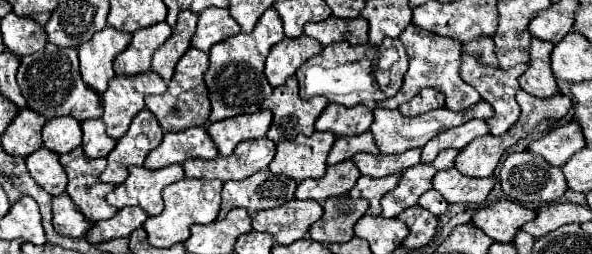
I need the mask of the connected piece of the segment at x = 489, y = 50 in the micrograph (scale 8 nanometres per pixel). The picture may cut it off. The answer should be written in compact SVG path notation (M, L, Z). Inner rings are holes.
M485 36L481 40L473 40L469 44L463 44L463 52L465 54L473 54L479 58L481 64L487 64L487 66L497 66L497 56L495 56L495 44L493 44L493 38Z

